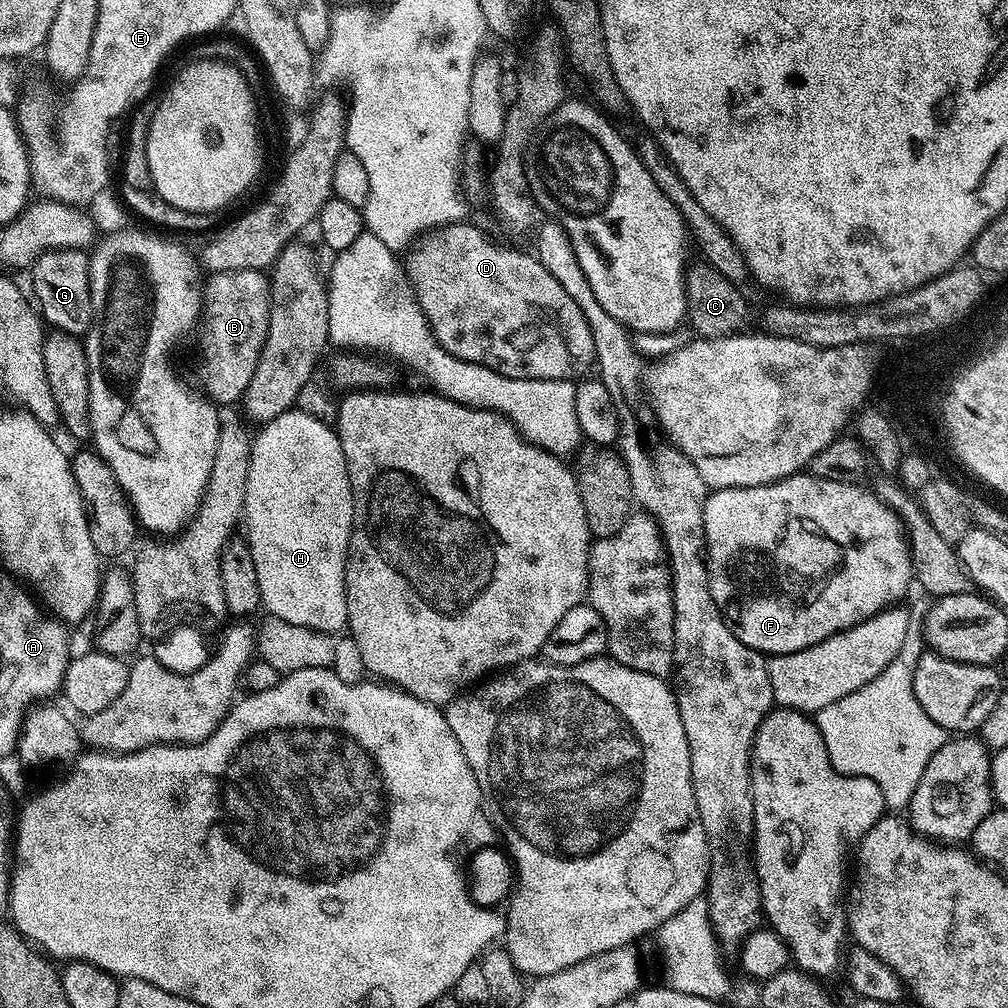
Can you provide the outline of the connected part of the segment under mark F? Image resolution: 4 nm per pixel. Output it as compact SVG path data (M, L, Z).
M797 474L788 476L784 480L777 480L775 484L759 484L756 488L717 488L709 491L708 501L704 503L704 546L706 549L706 563L708 566L708 581L710 582L710 594L714 598L714 602L718 606L721 616L728 621L728 628L734 634L734 638L738 638L746 646L750 646L756 652L763 652L768 656L781 656L782 654L790 654L802 650L806 646L814 646L818 642L822 642L826 638L830 638L839 632L845 632L848 628L852 628L856 624L860 624L863 620L868 620L884 609L895 605L897 602L903 601L908 595L908 587L914 579L912 574L912 559L908 553L908 542L903 525L900 523L899 517L876 495L870 492L863 492L856 485L856 482L846 480L827 480L826 478L817 478L811 474Z

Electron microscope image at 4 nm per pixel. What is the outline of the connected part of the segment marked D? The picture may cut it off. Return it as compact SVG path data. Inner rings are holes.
M469 222L447 224L433 231L431 235L423 241L425 244L409 258L408 264L406 260L406 271L412 285L413 293L416 301L420 303L420 309L424 311L428 325L432 327L432 333L436 341L450 354L454 354L454 358L462 358L466 362L481 364L490 370L494 370L498 374L502 374L506 378L579 381L581 377L587 373L584 371L586 371L588 367L591 369L593 365L595 365L596 351L594 350L594 338L590 334L590 326L586 322L582 310L578 310L578 304L574 302L574 298L570 298L570 294L566 294L566 290L562 290L561 284L554 279L554 274L550 274L550 270L546 270L546 266L542 266L542 262L536 259L535 255L528 253L527 256L526 253L518 252L514 248L502 248L498 244L491 244L491 242L484 237L482 229L475 228L474 225L468 223Z

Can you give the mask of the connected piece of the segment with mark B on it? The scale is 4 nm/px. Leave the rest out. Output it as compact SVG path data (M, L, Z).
M261 270L214 272L207 278L209 280L202 284L198 315L200 349L196 352L196 376L209 401L232 406L235 400L236 403L243 401L266 342L270 280Z

